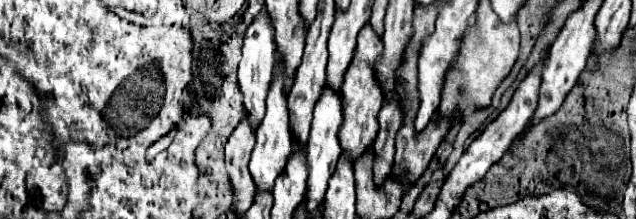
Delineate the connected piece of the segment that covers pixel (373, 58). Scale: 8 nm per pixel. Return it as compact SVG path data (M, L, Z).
M366 25L360 35L358 35L358 47L356 47L356 55L346 71L344 77L344 87L342 87L342 133L338 133L338 141L342 145L342 153L350 153L350 161L358 161L358 157L362 157L362 153L366 153L366 149L372 147L376 133L378 133L378 111L384 103L384 95L382 89L376 83L374 77L374 65L378 61L382 53L382 39L374 33L374 29L370 25Z

